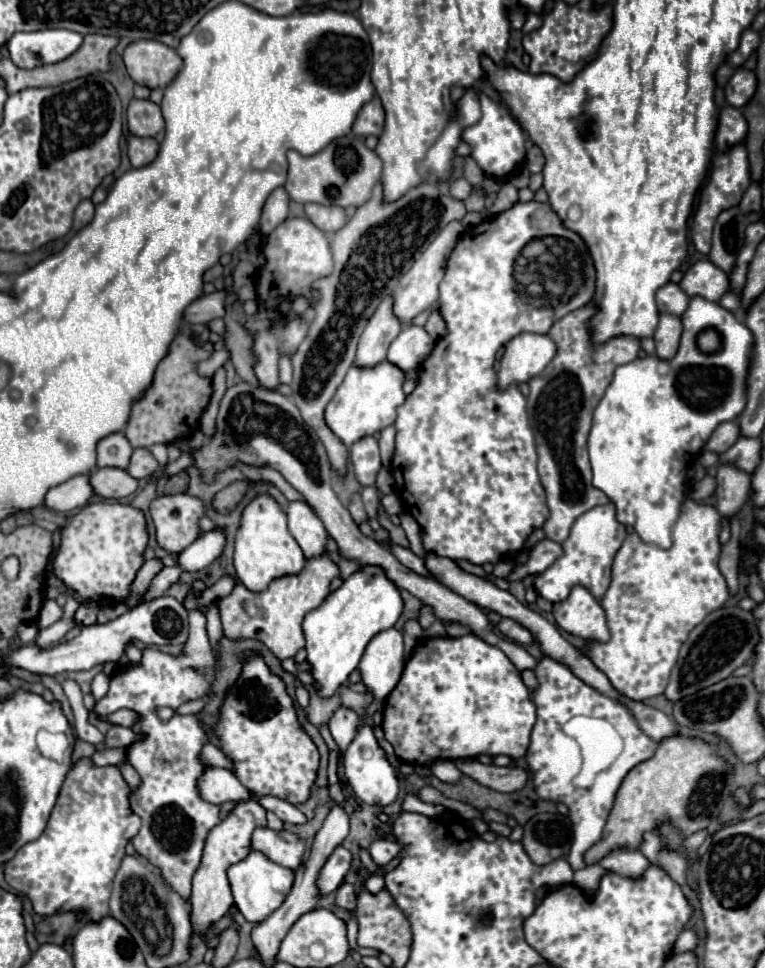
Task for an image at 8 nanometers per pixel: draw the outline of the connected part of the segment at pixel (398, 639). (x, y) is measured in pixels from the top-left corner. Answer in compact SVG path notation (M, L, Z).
M388 628L368 644L364 658L360 660L360 676L368 694L374 700L384 700L392 686L400 680L404 668L404 640L396 628Z

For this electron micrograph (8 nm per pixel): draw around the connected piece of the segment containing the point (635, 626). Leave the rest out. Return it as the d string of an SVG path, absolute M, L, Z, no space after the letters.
M686 500L682 506L682 514L674 526L674 544L670 550L662 550L656 546L648 546L640 542L636 532L630 532L614 556L612 564L612 580L602 598L602 608L608 618L610 626L610 640L586 640L586 648L582 650L594 666L604 672L614 686L626 700L650 700L664 692L668 684L670 670L678 660L678 652L686 642L690 630L694 630L710 612L724 606L728 600L726 580L718 570L718 554L720 554L720 514L716 508L698 504L694 500Z

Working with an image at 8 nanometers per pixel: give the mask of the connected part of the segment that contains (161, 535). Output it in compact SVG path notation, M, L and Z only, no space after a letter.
M188 492L152 500L150 516L156 528L158 546L166 552L180 554L202 534L200 518L204 514L204 502L196 496L190 496Z

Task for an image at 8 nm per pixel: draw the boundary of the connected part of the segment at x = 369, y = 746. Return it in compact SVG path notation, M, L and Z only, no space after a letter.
M364 724L360 728L358 736L352 740L348 750L344 752L344 768L346 768L346 782L350 784L350 788L358 796L358 800L362 800L364 804L388 806L396 800L396 796L398 796L396 772L384 758L384 750L378 746L378 742L372 734L372 728L368 724Z

